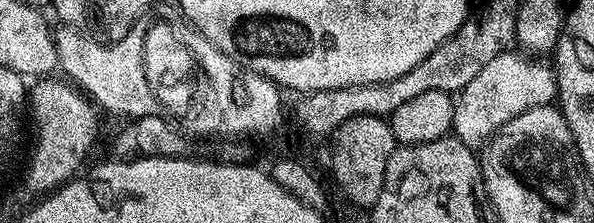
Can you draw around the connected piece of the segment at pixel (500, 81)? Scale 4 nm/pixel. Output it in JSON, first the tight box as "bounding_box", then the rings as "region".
{"bounding_box":[452,49,557,152],"region":[[[507,49],[491,60],[456,95],[452,133],[463,144],[477,152],[503,124],[515,120],[536,106],[554,105],[557,97],[557,72],[545,60],[534,60],[524,53]]]}

